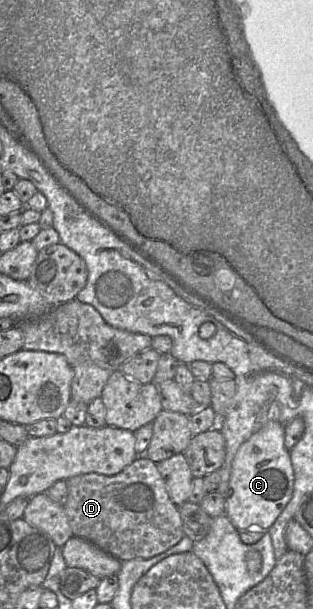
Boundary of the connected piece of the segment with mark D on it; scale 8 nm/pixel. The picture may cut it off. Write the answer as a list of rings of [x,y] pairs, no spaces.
[[[139,455],[133,463],[114,476],[89,473],[67,480],[68,498],[64,506],[73,536],[93,543],[120,561],[149,559],[175,546],[185,536],[179,507],[171,500],[157,463]]]

